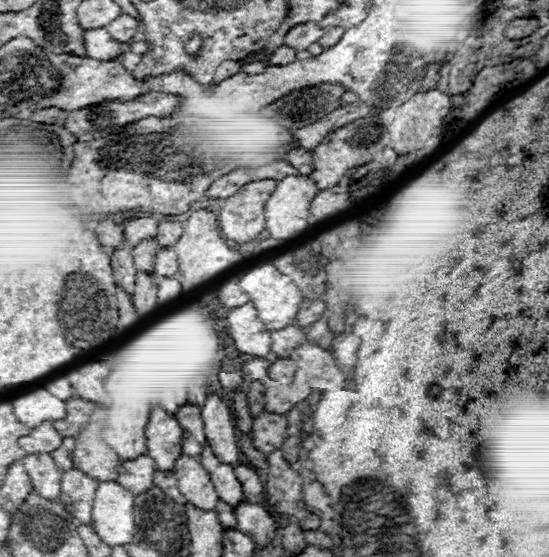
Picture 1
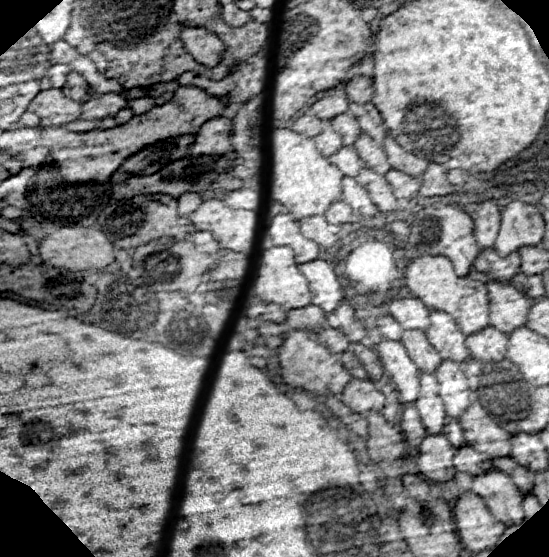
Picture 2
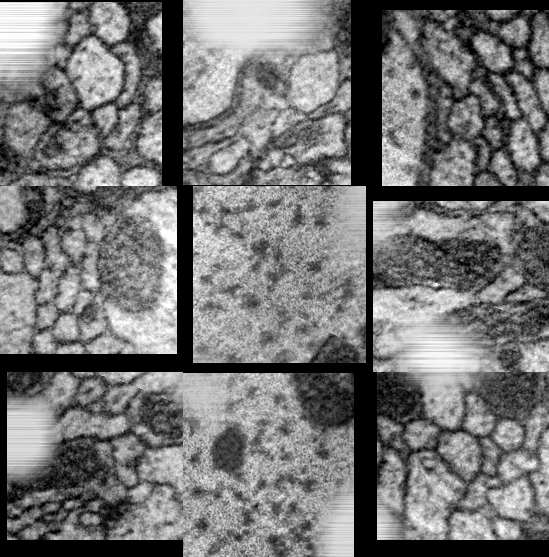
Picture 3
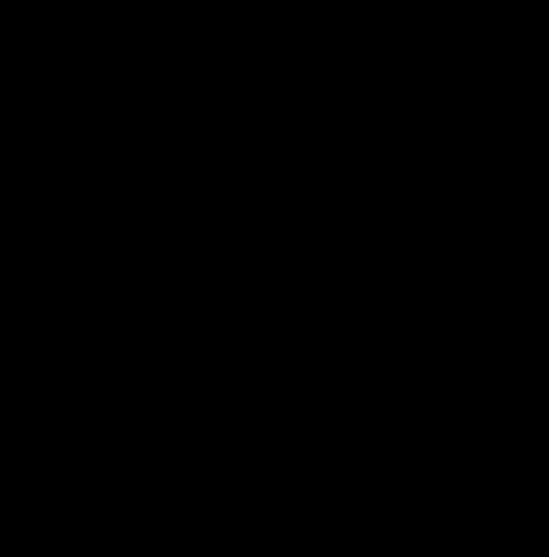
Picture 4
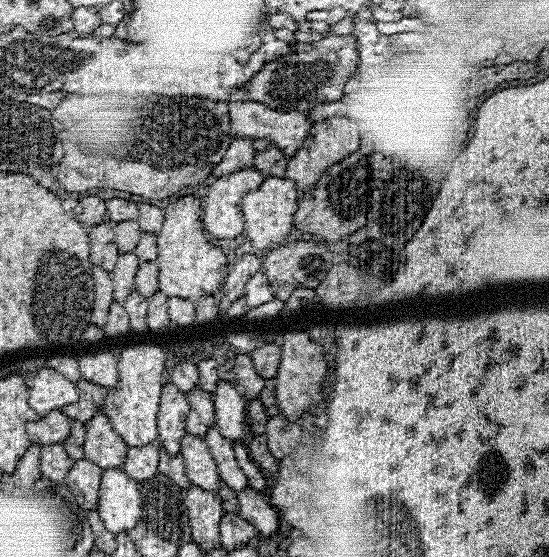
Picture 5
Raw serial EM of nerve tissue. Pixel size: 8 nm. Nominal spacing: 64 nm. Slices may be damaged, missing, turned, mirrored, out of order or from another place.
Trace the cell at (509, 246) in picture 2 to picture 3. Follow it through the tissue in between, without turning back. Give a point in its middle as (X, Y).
(514, 501)

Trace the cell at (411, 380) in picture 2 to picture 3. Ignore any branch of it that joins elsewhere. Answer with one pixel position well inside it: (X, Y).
(523, 145)

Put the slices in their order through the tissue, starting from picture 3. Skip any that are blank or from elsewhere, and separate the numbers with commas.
3, 5, 1, 2

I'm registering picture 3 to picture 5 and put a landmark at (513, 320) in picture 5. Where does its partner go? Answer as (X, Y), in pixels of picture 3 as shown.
(231, 202)

